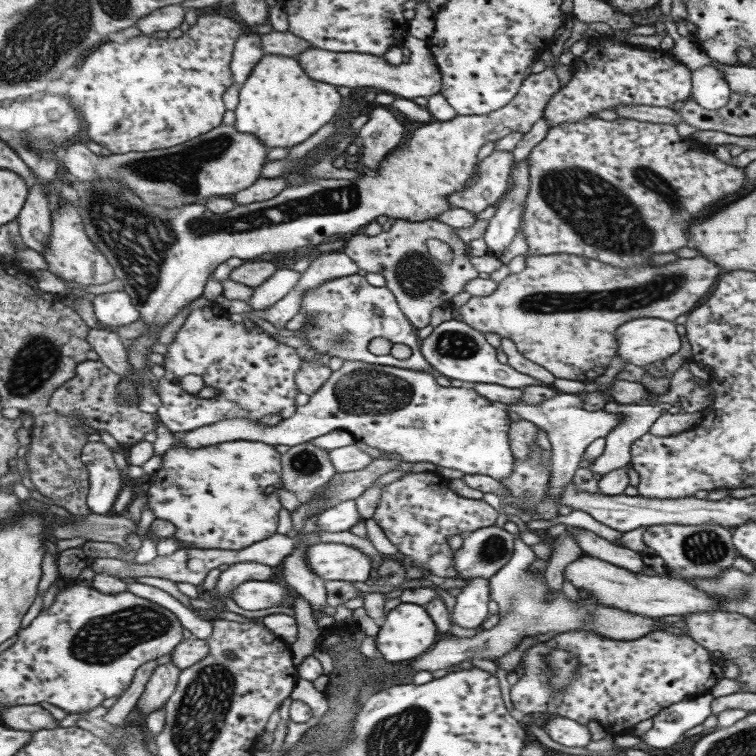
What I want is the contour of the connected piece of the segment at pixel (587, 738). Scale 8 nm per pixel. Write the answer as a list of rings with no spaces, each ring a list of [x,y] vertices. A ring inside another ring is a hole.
[[[566,717],[546,720],[543,728],[550,738],[562,746],[586,746],[591,741],[590,730],[584,724]]]

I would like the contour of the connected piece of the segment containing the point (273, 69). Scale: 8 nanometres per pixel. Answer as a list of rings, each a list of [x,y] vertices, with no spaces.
[[[268,54],[239,87],[234,128],[242,134],[254,134],[268,149],[292,148],[337,116],[341,104],[342,96],[336,86],[312,80],[296,57]]]

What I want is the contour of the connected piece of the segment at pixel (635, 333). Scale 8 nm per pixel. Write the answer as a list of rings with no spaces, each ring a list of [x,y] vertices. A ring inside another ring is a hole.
[[[640,318],[625,322],[615,333],[616,354],[623,364],[629,362],[638,367],[666,360],[681,349],[681,337],[677,334],[676,327],[674,321],[660,318]]]

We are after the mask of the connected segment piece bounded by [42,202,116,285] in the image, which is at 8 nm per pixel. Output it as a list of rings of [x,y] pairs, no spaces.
[[[66,202],[62,208],[52,209],[52,234],[48,248],[42,255],[48,263],[48,270],[63,280],[90,285],[110,282],[116,278],[114,269],[104,253],[100,252],[88,237],[82,217],[71,202]]]

